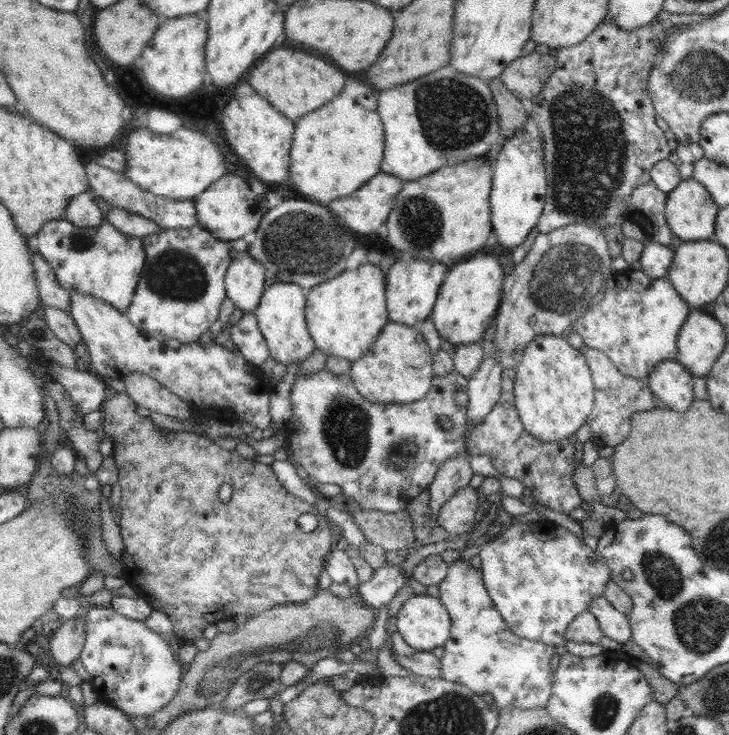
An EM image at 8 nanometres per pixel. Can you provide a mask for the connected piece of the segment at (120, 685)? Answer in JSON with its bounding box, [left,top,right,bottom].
[80,605,183,717]

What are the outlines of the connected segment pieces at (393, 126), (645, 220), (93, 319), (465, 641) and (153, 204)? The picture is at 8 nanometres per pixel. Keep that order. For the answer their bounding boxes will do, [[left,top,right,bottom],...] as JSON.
[[378,64,500,181],[622,180,676,246],[70,292,275,428],[438,558,557,709],[85,161,199,229]]

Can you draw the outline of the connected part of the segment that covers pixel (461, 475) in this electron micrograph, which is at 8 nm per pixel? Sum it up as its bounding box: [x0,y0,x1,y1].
[429,456,474,520]

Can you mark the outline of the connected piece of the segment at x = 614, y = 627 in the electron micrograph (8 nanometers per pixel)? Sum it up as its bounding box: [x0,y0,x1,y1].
[589,597,631,645]

